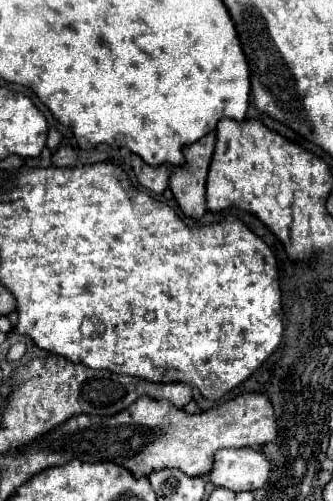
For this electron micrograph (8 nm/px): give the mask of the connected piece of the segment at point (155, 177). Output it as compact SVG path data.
M131 155L131 165L133 171L137 175L137 181L153 191L153 193L163 193L167 187L167 179L169 179L169 165L157 165L157 167L149 167L145 161L141 161L137 155Z

